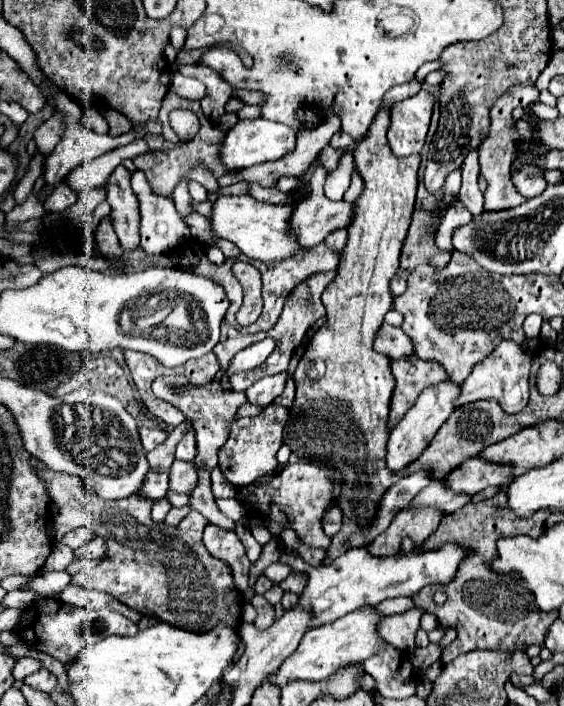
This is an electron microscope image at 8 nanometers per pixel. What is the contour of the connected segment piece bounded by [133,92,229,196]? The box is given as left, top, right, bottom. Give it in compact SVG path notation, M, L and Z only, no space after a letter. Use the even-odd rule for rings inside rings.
M167 92L165 100L163 100L163 106L161 106L161 124L163 124L163 136L165 136L169 142L173 142L175 148L173 148L173 150L165 150L165 152L141 154L141 156L133 158L135 166L147 176L147 182L151 184L153 192L157 192L157 194L161 194L161 196L171 196L175 184L179 182L179 178L181 178L181 176L187 176L187 172L189 172L195 164L199 164L199 162L203 162L203 164L215 174L215 178L219 178L219 176L223 176L223 174L229 172L229 170L225 170L225 166L223 166L221 160L219 160L219 144L221 144L221 138L223 138L225 132L219 130L219 128L217 128L213 122L209 122L207 118L203 118L203 112L201 112L199 102L195 102L195 100L185 100L185 98L181 98L181 96L175 96L173 92ZM175 108L187 108L187 110L191 110L191 112L197 112L199 122L201 122L201 128L199 128L199 132L195 134L195 138L191 138L191 140L185 142L185 144L181 144L179 136L173 132L173 128L169 126L169 120L167 120L169 112L175 110Z

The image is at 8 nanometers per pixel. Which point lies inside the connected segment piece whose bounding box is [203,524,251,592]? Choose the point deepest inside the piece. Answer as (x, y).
(221, 543)

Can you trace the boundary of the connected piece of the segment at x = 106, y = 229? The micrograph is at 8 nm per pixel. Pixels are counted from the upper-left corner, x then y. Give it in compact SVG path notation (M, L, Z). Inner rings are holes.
M103 218L99 228L97 228L97 242L103 258L119 258L121 256L121 246L115 236L115 230L111 226L109 218Z

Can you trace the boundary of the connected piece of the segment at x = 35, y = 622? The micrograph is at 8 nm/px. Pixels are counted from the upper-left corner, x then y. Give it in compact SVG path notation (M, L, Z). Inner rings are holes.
M41 598L33 602L29 608L23 610L21 622L15 626L15 634L21 642L31 646L37 652L51 654L53 658L61 660L65 666L75 660L77 652L85 648L87 644L99 642L111 634L119 636L135 636L137 634L137 624L131 622L129 618L103 608L103 610L85 610L85 608L73 608L69 604L63 604L55 598Z

